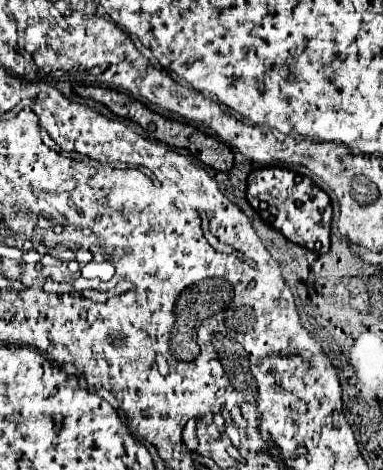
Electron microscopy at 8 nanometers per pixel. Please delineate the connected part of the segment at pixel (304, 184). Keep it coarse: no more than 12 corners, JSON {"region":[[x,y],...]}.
{"region":[[285,167],[247,177],[251,207],[289,241],[329,249],[331,199]]}

